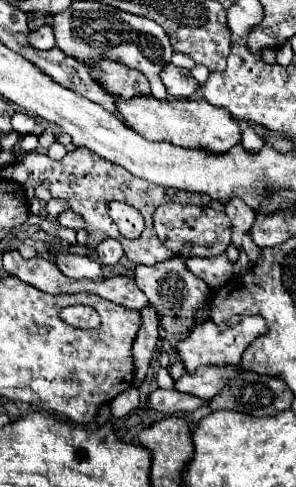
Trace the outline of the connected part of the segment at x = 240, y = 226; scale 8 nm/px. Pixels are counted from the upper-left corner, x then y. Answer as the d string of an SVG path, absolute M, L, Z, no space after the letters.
M233 197L227 205L225 205L225 213L227 213L227 217L231 219L231 229L233 229L233 239L231 239L231 243L237 247L237 249L241 249L241 239L243 239L243 235L251 229L251 225L253 225L253 221L255 221L255 213L253 213L253 209L249 209L241 199L237 199L237 197Z

